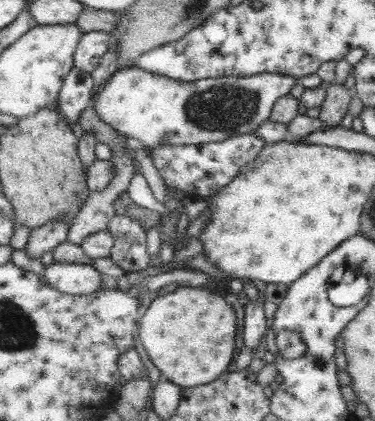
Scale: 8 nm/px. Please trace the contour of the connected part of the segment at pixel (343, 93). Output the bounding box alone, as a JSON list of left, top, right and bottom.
[318,84,351,130]

